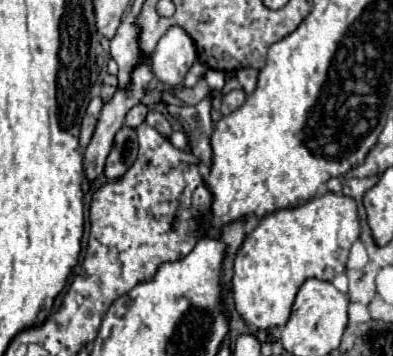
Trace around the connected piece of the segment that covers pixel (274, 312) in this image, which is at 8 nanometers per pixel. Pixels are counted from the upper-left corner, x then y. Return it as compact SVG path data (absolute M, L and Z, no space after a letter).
M326 192L294 210L266 216L240 246L234 260L232 298L242 320L256 330L284 326L298 288L308 278L332 280L346 270L352 244L360 236L356 202L344 194Z

